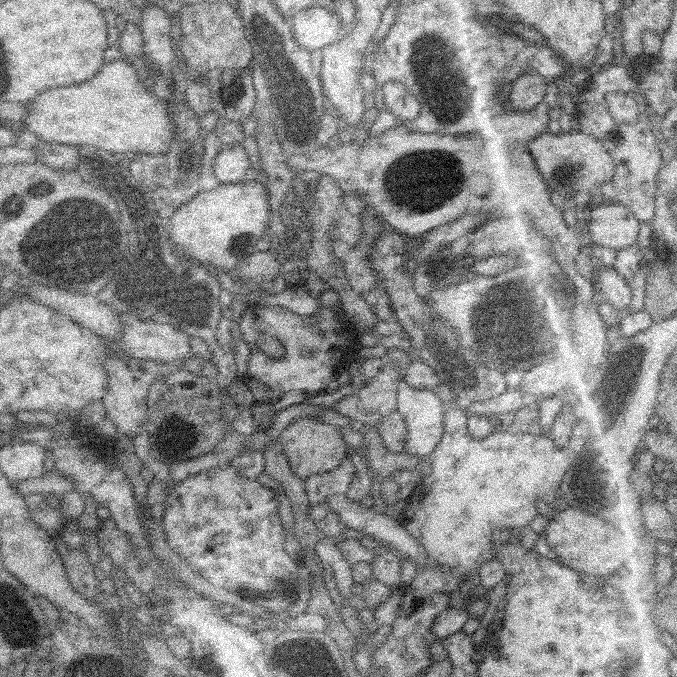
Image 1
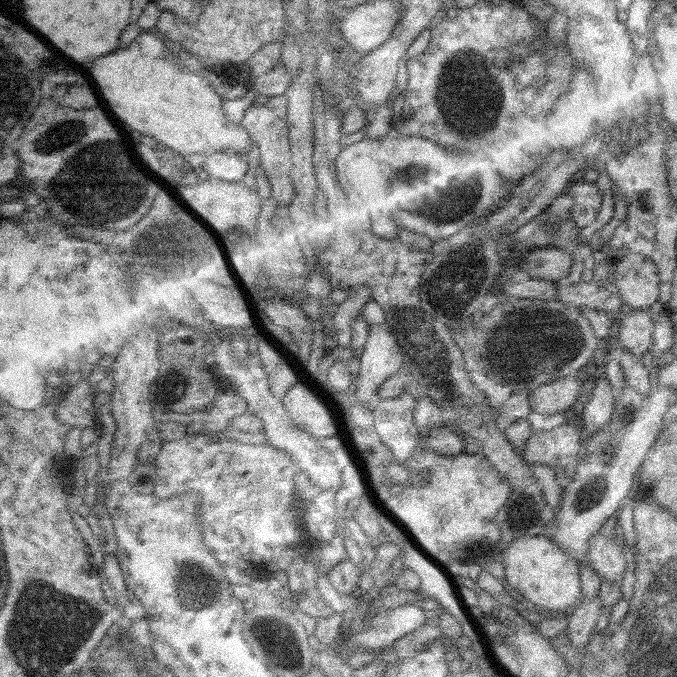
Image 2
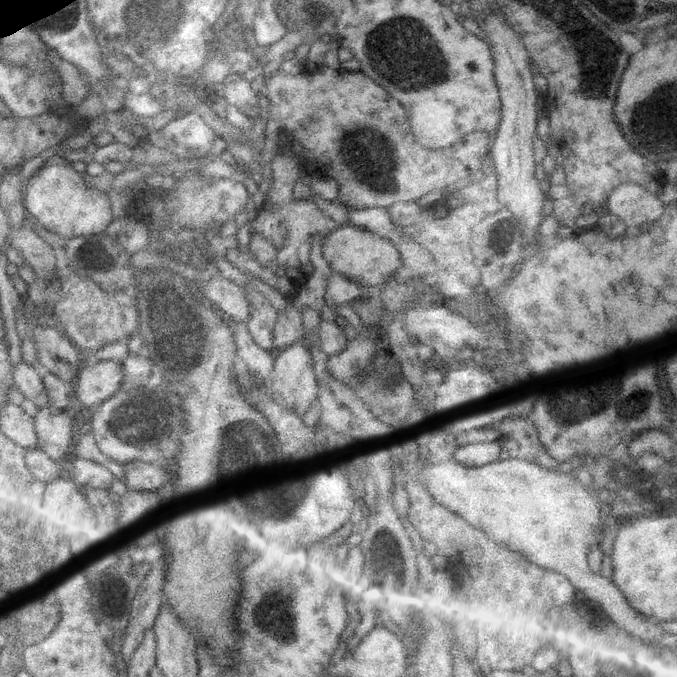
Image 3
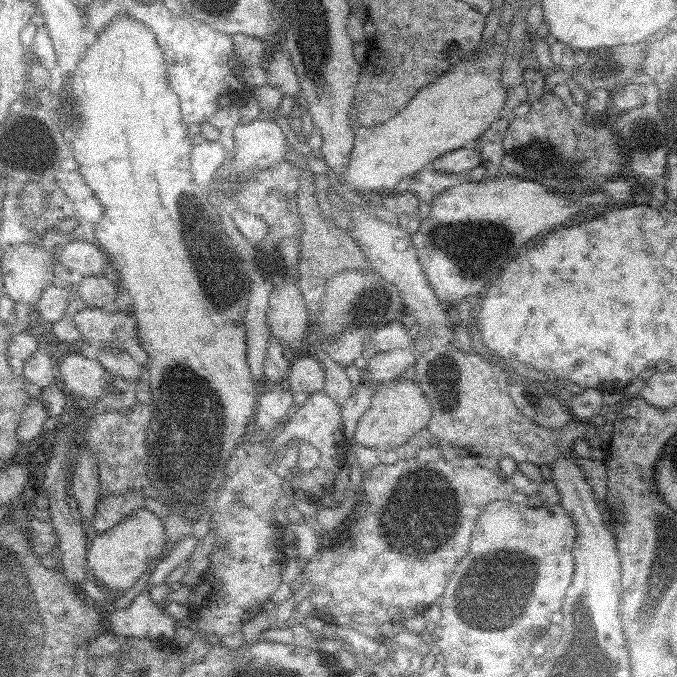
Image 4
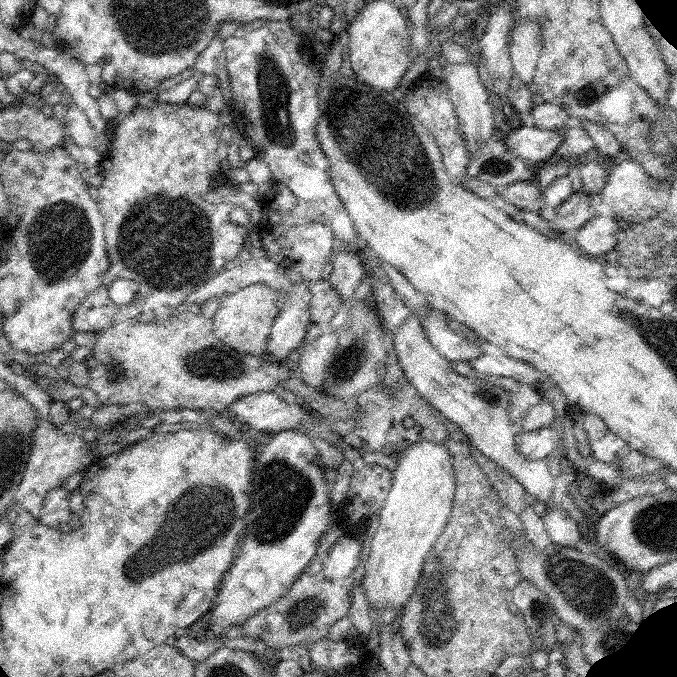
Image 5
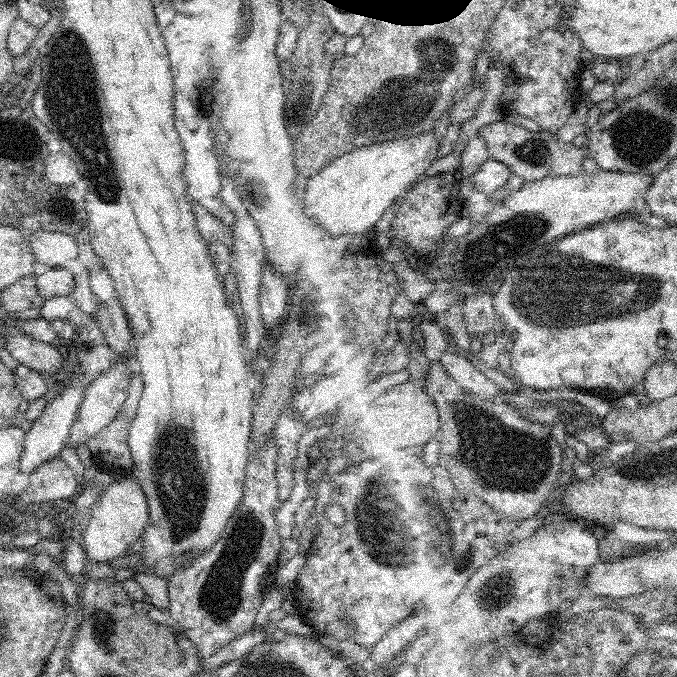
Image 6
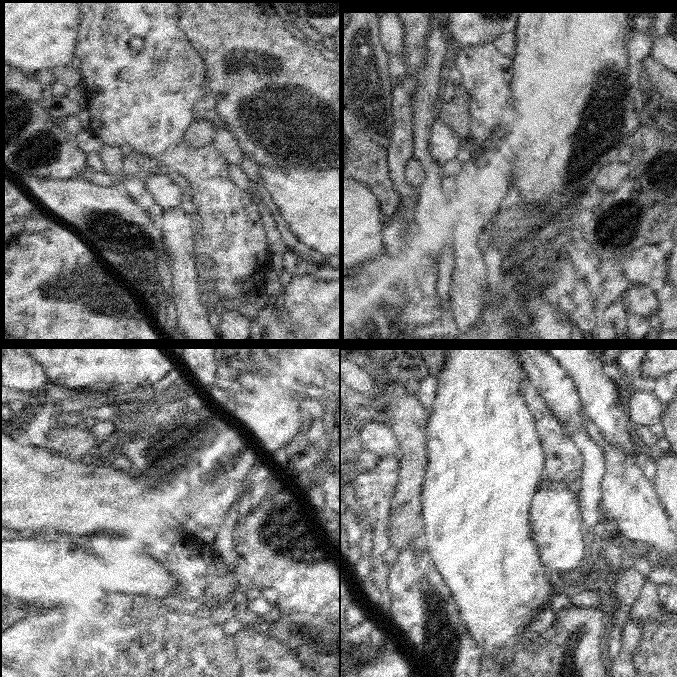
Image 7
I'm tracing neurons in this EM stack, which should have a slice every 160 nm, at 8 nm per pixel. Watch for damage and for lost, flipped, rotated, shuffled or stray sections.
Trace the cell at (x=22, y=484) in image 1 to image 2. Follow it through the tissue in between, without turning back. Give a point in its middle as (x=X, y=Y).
(x=78, y=410)

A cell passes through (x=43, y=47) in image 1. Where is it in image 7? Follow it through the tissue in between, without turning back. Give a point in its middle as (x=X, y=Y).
(x=23, y=16)

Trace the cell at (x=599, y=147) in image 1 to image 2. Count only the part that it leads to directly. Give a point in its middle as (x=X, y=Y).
(x=587, y=198)

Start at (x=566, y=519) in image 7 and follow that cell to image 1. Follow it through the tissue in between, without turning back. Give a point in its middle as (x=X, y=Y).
(x=586, y=543)

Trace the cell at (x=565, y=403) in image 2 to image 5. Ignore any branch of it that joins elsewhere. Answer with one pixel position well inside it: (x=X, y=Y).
(x=536, y=144)

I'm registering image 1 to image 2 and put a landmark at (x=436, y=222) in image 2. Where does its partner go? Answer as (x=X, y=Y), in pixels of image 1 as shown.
(x=420, y=210)

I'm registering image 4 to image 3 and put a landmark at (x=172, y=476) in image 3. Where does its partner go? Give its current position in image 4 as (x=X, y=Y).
(x=142, y=283)

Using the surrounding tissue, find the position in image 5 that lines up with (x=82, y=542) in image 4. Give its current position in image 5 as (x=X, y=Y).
(x=411, y=20)

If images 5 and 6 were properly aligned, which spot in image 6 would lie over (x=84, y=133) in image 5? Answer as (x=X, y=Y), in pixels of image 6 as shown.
(x=406, y=649)

